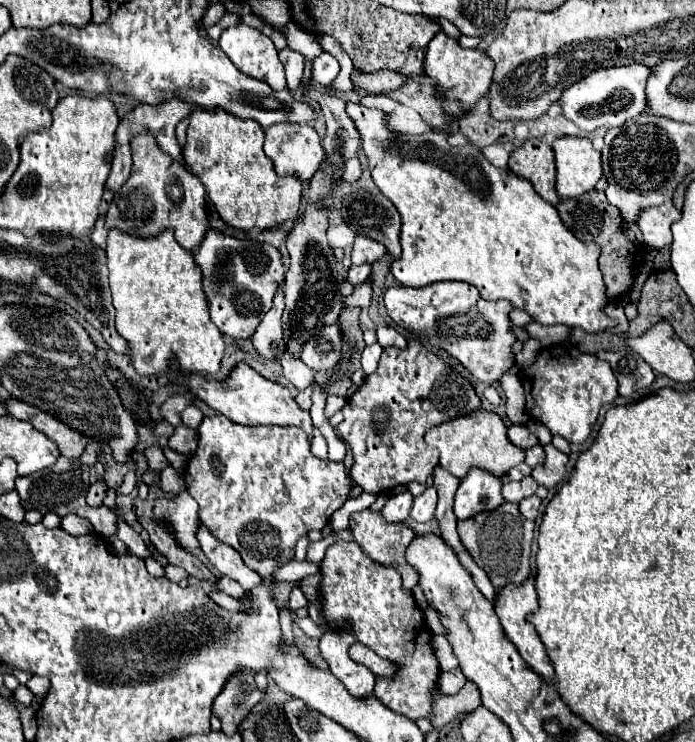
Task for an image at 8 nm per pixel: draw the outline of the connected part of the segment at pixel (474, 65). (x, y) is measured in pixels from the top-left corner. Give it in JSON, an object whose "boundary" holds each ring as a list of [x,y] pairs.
{"boundary":[[[439,31],[427,45],[427,57],[425,57],[425,73],[437,81],[439,93],[445,97],[445,109],[451,115],[461,115],[463,109],[471,107],[477,99],[481,99],[493,81],[493,61],[487,57],[487,53],[479,49],[465,49],[455,39]]]}

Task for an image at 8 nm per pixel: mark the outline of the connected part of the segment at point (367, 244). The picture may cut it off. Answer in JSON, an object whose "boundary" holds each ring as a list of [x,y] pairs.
{"boundary":[[[357,235],[355,237],[355,243],[353,243],[353,265],[363,265],[363,263],[373,263],[377,261],[379,257],[385,255],[385,247],[379,243],[379,241],[373,241],[369,237],[361,237]]]}

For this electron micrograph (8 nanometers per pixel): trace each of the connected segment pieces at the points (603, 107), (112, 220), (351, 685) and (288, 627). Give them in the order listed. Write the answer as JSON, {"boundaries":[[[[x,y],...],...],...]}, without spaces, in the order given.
{"boundaries":[[[[623,65],[597,69],[585,79],[573,83],[561,97],[563,115],[577,123],[583,131],[593,131],[597,127],[617,127],[627,119],[637,117],[647,111],[647,93],[645,85],[651,75],[651,69],[645,65]]],[[[149,133],[131,137],[131,155],[133,167],[129,181],[117,191],[117,199],[113,199],[109,211],[105,213],[105,227],[119,227],[125,233],[139,237],[151,237],[167,227],[173,227],[175,239],[181,247],[189,251],[197,247],[209,225],[203,183],[179,161],[173,161],[173,157],[163,153],[157,139]]],[[[347,623],[342,628],[322,635],[319,641],[321,656],[327,662],[329,671],[336,676],[345,689],[357,699],[375,697],[375,679],[371,671],[359,663],[355,663],[347,651],[357,643],[357,639]]],[[[283,605],[283,607],[279,609],[279,616],[284,644],[288,645],[294,641],[293,617],[291,617],[291,609],[289,609],[289,605]]]]}

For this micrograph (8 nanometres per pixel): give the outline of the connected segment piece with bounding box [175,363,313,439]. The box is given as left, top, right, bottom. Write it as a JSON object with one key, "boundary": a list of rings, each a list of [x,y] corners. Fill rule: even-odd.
{"boundary":[[[237,363],[231,369],[229,377],[223,381],[217,381],[217,379],[211,381],[201,375],[189,375],[189,373],[179,373],[179,371],[175,371],[175,373],[177,373],[179,385],[187,385],[189,393],[193,393],[197,399],[207,403],[215,413],[229,417],[237,425],[279,425],[279,427],[295,425],[295,427],[301,427],[309,435],[309,439],[313,435],[313,425],[311,425],[309,413],[303,411],[295,403],[295,399],[289,395],[289,389],[261,377],[247,363]]]}

